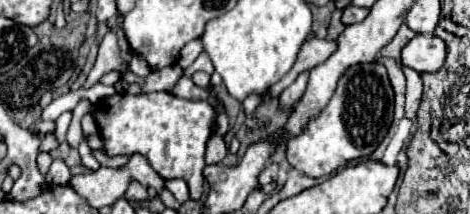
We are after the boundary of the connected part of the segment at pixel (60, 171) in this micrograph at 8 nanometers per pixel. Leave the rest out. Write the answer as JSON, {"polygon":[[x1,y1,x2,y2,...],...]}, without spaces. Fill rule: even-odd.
{"polygon":[[54,159,48,173,46,173,46,183,48,185,68,185,70,183,70,169,62,159]]}

